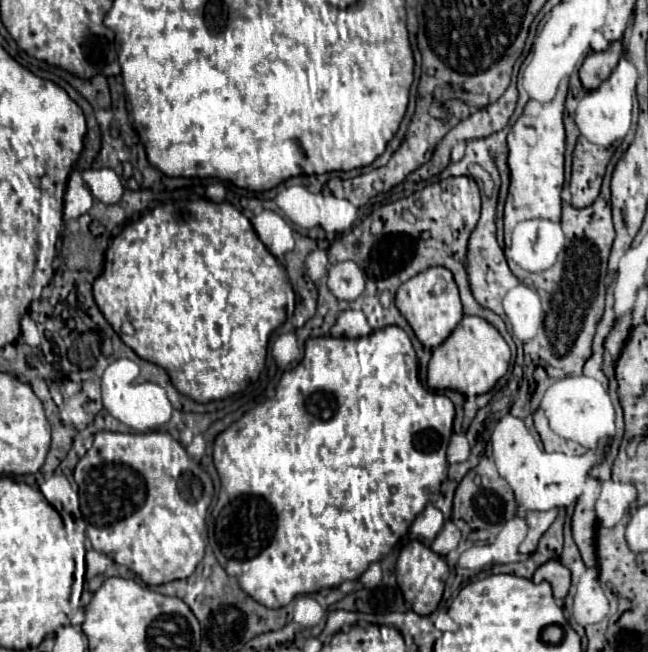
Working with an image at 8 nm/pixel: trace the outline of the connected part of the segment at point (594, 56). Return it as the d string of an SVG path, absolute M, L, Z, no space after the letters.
M612 41L606 51L590 53L580 67L580 81L586 89L596 89L604 79L610 77L614 67L618 65L620 57L624 55L622 41Z

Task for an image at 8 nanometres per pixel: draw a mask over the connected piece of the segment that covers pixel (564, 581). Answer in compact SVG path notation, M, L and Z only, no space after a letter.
M548 561L542 567L538 567L532 581L534 583L548 581L552 585L554 597L564 599L568 595L568 589L570 589L570 571L564 565L560 565L560 561Z

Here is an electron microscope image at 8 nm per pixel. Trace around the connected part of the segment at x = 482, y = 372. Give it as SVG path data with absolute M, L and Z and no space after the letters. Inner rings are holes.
M464 317L454 333L438 345L428 363L428 387L436 391L452 389L466 397L488 393L510 367L510 349L498 329L480 317Z

